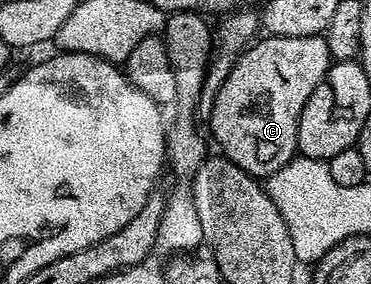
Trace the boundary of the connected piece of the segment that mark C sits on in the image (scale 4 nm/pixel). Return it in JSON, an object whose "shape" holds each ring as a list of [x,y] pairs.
{"shape":[[[263,37],[263,42],[255,41],[253,45],[242,51],[238,61],[234,63],[232,72],[216,92],[212,112],[208,119],[209,137],[219,146],[221,157],[232,160],[244,172],[252,177],[265,180],[272,172],[284,168],[298,154],[298,121],[304,104],[308,104],[308,96],[316,92],[316,84],[324,80],[330,70],[332,61],[328,52],[325,37],[313,38],[276,38]]]}

